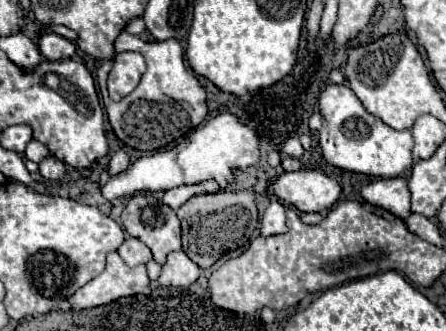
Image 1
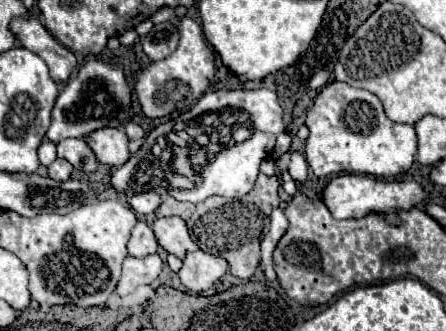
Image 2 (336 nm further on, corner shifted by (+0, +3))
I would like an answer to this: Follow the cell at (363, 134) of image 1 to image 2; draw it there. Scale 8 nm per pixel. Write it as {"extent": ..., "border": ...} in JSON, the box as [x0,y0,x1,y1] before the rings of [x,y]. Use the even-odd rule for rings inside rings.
{"extent":[304,82,416,178],"border":[[[330,82],[320,90],[304,124],[310,130],[306,140],[306,158],[318,178],[342,172],[390,178],[404,174],[416,156],[414,126],[392,122],[374,94],[342,82]]]}

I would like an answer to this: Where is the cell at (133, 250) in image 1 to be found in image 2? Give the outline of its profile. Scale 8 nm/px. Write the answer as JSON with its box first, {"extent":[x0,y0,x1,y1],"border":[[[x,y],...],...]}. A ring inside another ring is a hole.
{"extent":[128,222,158,258],"border":[[[138,222],[132,230],[132,236],[130,236],[130,242],[128,242],[128,252],[130,256],[136,256],[136,258],[142,258],[142,256],[148,256],[148,254],[154,254],[158,250],[158,242],[156,242],[156,236],[152,232],[152,228],[144,222]]]}

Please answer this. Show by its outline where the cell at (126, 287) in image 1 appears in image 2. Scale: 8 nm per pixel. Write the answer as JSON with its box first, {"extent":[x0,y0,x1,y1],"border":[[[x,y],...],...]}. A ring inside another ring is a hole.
{"extent":[116,254,164,296],"border":[[[152,254],[152,256],[146,256],[146,258],[128,256],[124,260],[124,266],[122,266],[122,278],[116,286],[116,294],[128,296],[138,286],[152,284],[160,276],[162,266],[164,266],[164,262],[160,260],[158,254]]]}

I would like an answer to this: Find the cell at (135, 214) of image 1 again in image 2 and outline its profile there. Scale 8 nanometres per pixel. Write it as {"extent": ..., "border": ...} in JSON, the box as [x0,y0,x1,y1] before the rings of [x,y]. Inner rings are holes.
{"extent":[152,216,198,258],"border":[[[170,216],[170,218],[158,218],[152,222],[152,230],[158,238],[158,244],[168,252],[174,254],[178,258],[184,258],[186,252],[196,250],[198,246],[192,242],[186,222],[178,216]]]}

